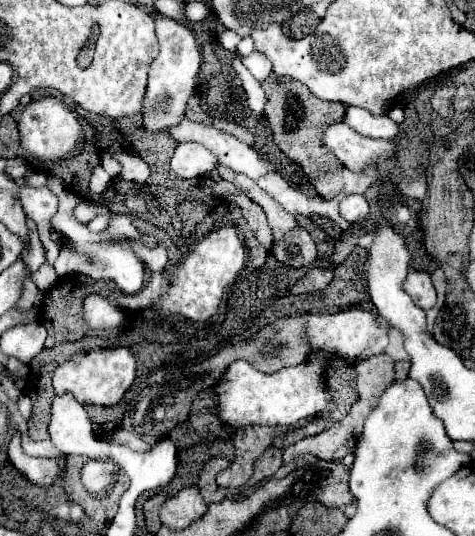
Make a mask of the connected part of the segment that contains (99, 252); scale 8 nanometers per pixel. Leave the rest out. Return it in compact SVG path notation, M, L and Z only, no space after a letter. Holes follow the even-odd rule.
M68 197L66 201L62 199L58 213L52 219L52 229L60 231L66 239L74 241L76 253L68 249L60 249L60 257L57 257L54 269L58 277L65 277L71 274L82 273L92 279L112 279L120 291L124 293L138 293L144 285L144 263L122 243L122 245L112 245L112 241L124 241L124 237L108 237L104 233L90 233L82 223L78 223L72 217L72 207L74 201ZM108 245L108 247L100 247Z

